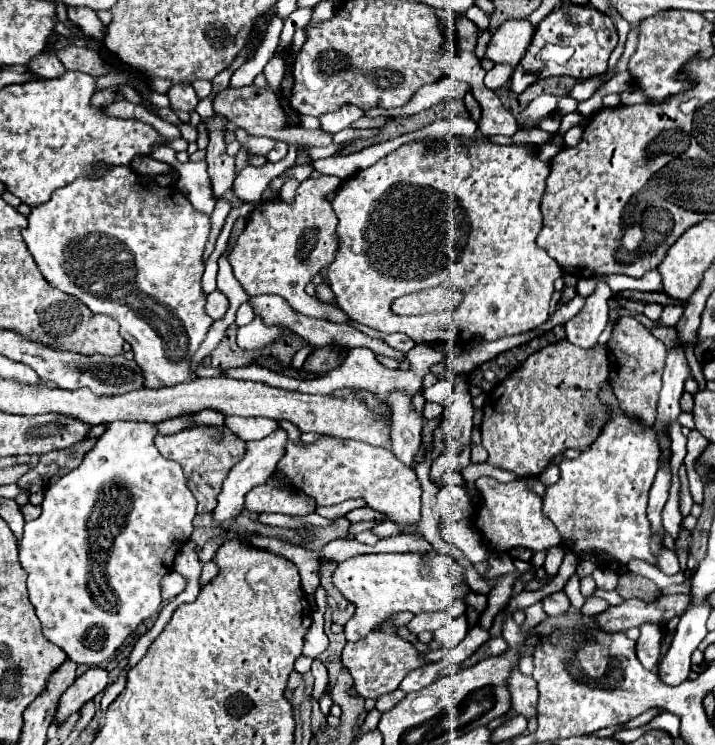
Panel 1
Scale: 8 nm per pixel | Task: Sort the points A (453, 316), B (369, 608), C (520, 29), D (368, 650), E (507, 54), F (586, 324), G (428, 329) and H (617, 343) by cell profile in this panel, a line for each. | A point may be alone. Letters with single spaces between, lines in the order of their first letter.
A G
B
C E
D
F
H

